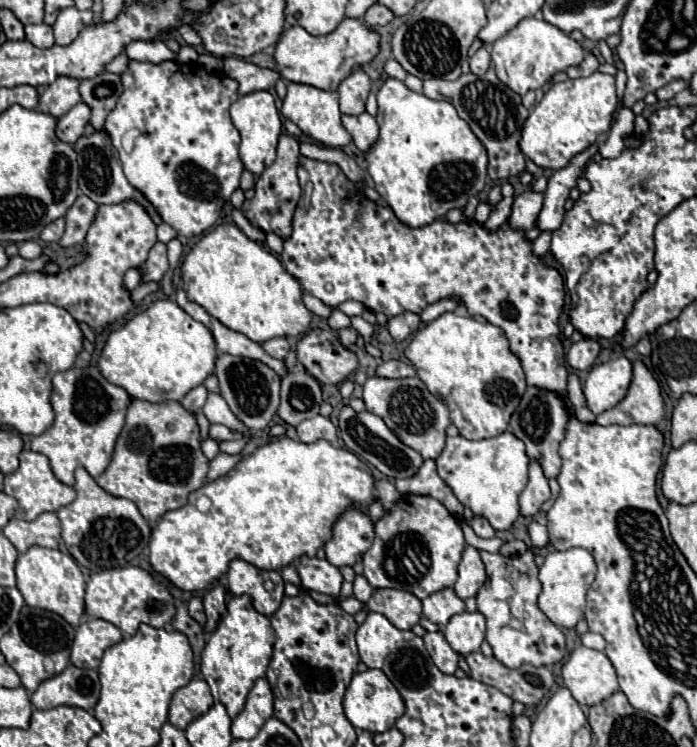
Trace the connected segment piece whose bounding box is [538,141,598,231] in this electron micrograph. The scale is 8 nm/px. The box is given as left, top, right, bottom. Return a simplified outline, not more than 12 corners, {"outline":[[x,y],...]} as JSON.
{"outline":[[598,141],[554,171],[538,217],[542,231],[556,231],[564,203],[586,163],[598,153]]}

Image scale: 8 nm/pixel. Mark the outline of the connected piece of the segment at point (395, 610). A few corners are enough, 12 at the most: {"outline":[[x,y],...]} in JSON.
{"outline":[[376,589],[366,607],[398,629],[412,629],[422,601],[400,589]]}

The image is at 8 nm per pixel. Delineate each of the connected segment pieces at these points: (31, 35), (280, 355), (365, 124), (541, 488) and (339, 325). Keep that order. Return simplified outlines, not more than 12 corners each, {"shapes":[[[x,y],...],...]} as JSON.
{"shapes":[[[46,23],[26,25],[26,39],[44,49],[54,45]],[[284,337],[264,341],[262,347],[276,359],[284,359],[290,345]],[[366,111],[342,115],[360,151],[378,139],[378,123]],[[530,461],[530,481],[520,493],[520,513],[532,517],[550,499],[542,465]],[[336,309],[328,317],[334,331],[350,327],[350,317]]]}

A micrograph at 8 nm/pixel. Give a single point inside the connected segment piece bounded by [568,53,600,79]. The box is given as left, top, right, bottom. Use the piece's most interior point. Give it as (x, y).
(590, 64)

